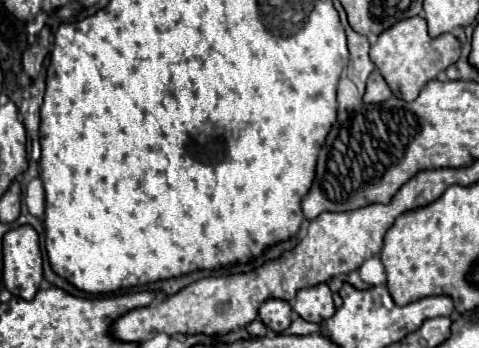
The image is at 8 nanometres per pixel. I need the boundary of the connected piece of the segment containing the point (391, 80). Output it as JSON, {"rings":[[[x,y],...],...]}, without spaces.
{"rings":[[[411,17],[395,23],[389,31],[383,31],[377,43],[371,47],[369,57],[387,81],[393,95],[403,101],[413,101],[419,91],[439,75],[439,71],[445,71],[449,65],[457,63],[459,51],[461,43],[451,33],[431,39],[427,35],[427,23],[421,17]]]}

